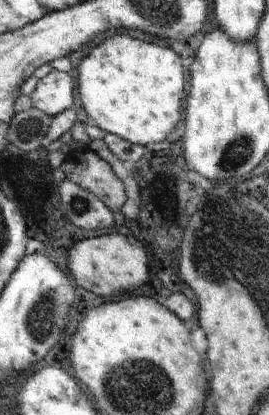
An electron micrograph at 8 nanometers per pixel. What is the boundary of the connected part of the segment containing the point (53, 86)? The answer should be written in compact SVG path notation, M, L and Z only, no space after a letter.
M53 69L38 79L35 91L30 95L32 107L54 117L74 105L74 73Z

